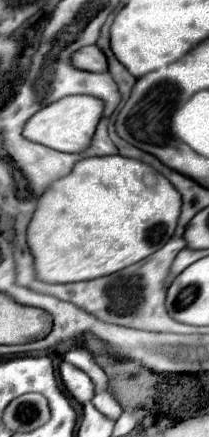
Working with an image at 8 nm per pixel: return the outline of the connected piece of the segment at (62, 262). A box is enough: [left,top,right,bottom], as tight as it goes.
[27,156,181,284]

